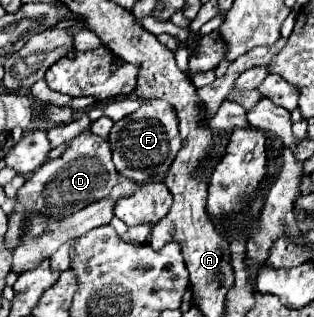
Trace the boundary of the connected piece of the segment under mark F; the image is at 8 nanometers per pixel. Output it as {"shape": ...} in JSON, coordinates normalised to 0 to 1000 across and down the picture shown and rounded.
{"shape":[[[459,319],[446,344],[401,375],[363,388],[344,451],[357,457],[357,495],[376,546],[420,571],[471,571],[490,552],[522,552],[535,521],[573,476],[573,420],[561,350],[529,319]]]}

